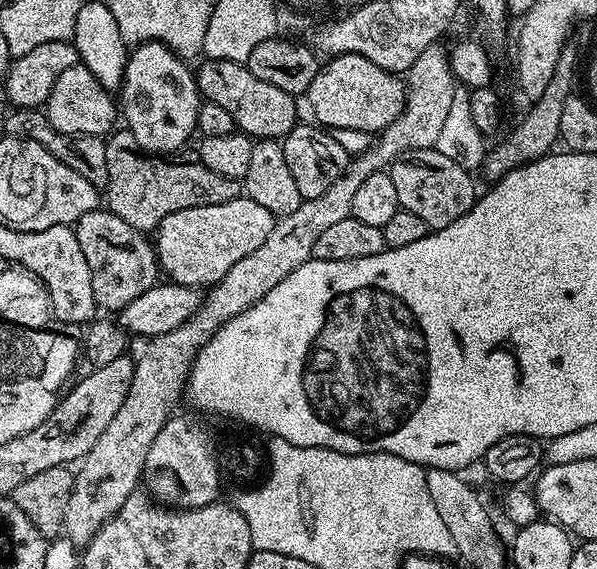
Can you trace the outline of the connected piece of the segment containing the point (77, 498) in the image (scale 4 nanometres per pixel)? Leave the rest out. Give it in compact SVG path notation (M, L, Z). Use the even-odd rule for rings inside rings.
M439 43L418 54L414 66L406 73L406 91L404 94L404 109L400 117L383 132L375 137L374 143L360 156L355 157L343 172L318 198L301 200L294 214L279 217L266 237L266 242L246 254L230 266L230 270L216 284L211 285L201 306L189 320L182 322L178 330L170 330L170 334L158 334L143 341L144 349L135 353L136 369L128 387L126 398L110 421L110 426L102 430L102 438L90 446L90 450L79 461L74 475L76 481L70 494L70 502L66 502L66 514L62 529L63 539L77 546L87 546L94 534L102 530L106 521L118 514L133 492L137 491L140 475L145 475L145 464L150 446L154 438L166 426L169 417L173 415L172 407L176 399L182 396L188 383L188 374L192 363L196 361L200 348L221 326L230 318L242 314L250 306L254 306L286 274L294 274L298 266L312 259L314 242L322 235L326 226L335 226L342 218L352 215L354 193L358 186L370 178L370 174L385 171L393 160L397 160L404 152L436 148L441 143L448 126L450 105L458 91L458 81L452 72L452 62L447 51L440 49Z

